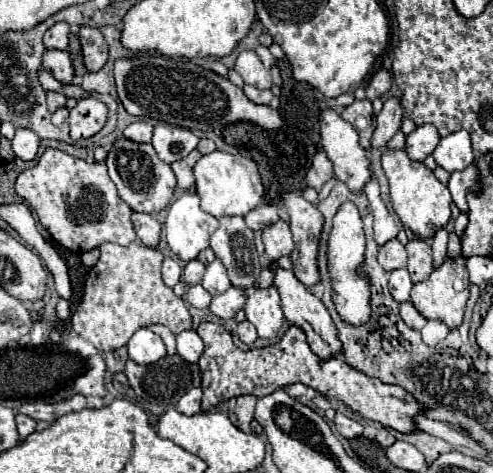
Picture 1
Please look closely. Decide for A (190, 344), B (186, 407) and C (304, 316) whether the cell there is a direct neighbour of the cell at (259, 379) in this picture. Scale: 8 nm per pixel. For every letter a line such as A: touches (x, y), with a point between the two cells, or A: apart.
A: touches (203, 344)
B: touches (201, 398)
C: touches (309, 345)

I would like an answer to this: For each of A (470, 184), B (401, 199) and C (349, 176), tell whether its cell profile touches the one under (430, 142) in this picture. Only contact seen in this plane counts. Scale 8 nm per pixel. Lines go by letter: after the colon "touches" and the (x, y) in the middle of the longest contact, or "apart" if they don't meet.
A: apart
B: touches (411, 158)
C: apart

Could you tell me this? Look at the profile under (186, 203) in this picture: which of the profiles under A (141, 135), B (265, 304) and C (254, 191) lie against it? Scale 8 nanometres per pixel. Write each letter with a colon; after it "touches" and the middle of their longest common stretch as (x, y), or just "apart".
A: apart
B: apart
C: touches (203, 209)

